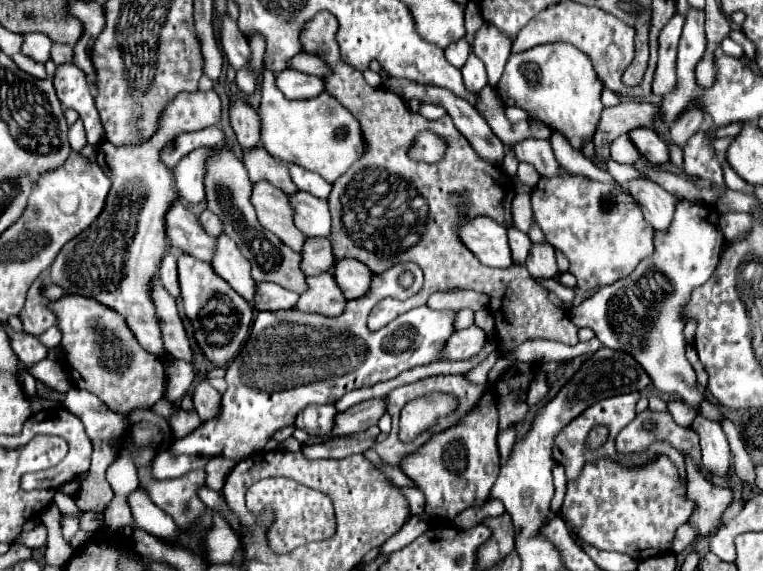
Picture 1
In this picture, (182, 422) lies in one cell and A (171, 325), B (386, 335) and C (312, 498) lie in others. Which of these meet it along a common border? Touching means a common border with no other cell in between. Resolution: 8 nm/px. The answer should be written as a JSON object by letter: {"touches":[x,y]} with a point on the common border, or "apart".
{"A":"apart","B":{"touches":[190,433]},"C":"apart"}

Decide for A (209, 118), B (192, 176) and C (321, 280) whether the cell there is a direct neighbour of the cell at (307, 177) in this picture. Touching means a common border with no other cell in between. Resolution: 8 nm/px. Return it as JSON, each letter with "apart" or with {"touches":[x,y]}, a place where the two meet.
{"A":"apart","B":"apart","C":"apart"}

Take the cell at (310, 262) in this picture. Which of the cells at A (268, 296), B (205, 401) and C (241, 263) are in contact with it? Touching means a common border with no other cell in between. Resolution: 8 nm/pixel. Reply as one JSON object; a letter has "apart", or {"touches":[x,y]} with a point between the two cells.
{"A":"apart","B":"apart","C":"apart"}

